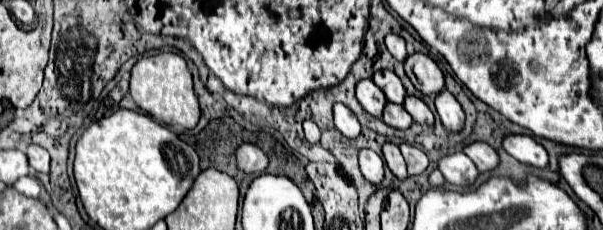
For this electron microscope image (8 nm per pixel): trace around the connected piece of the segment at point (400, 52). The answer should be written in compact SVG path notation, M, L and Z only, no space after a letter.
M388 34L388 36L386 36L386 48L390 50L390 54L392 54L398 62L404 62L404 60L408 58L406 44L404 44L404 40L402 40L398 34Z

